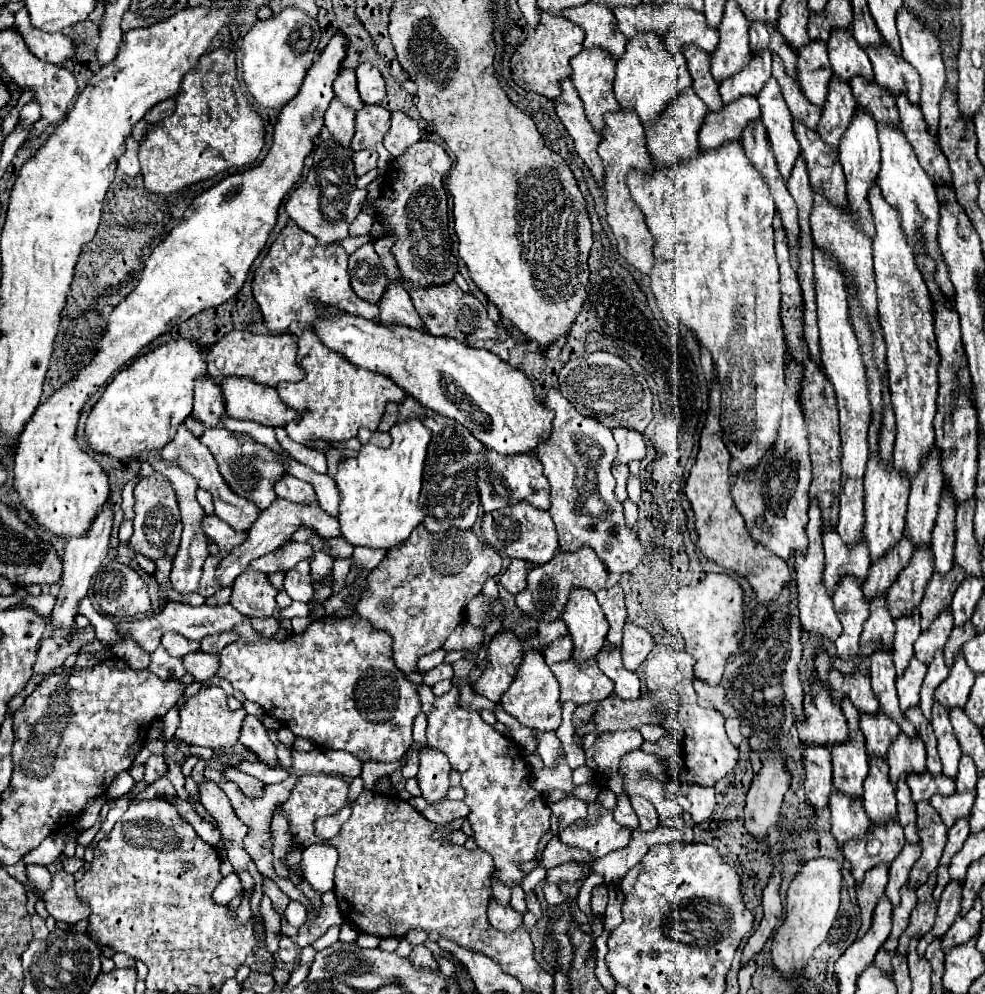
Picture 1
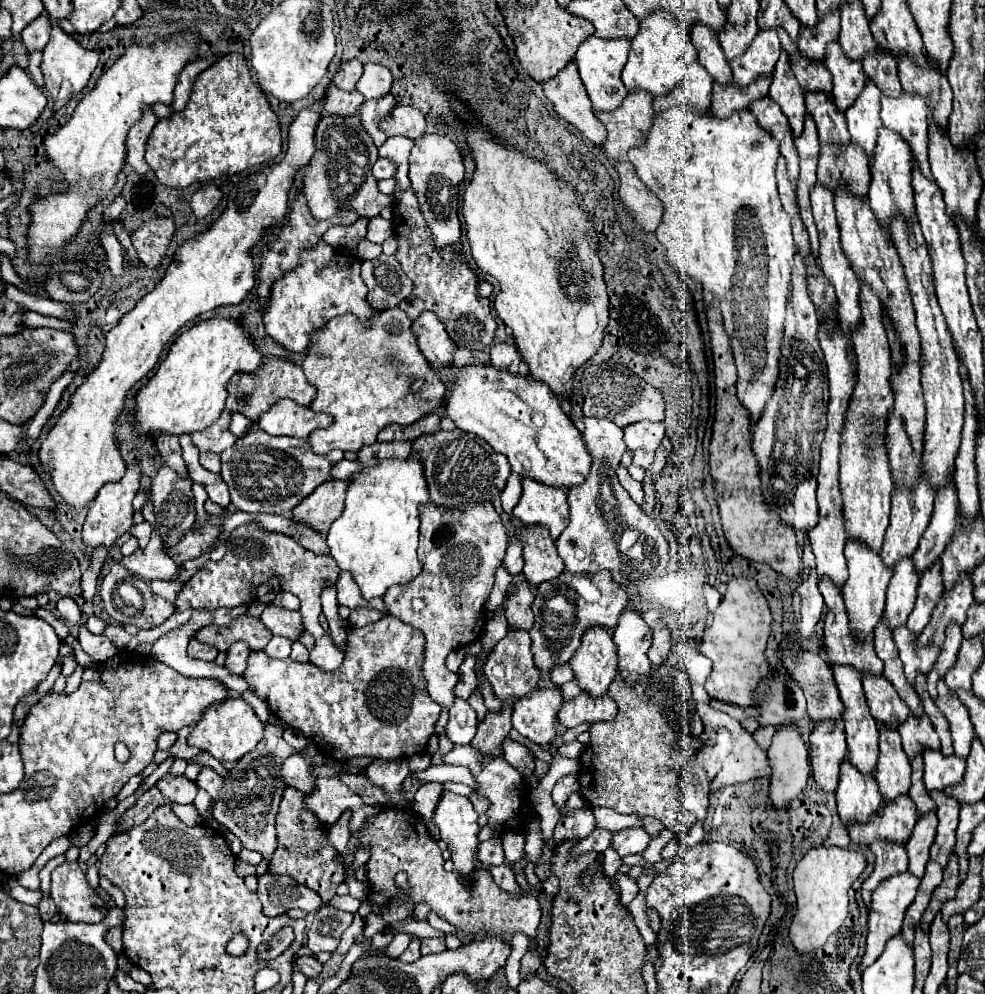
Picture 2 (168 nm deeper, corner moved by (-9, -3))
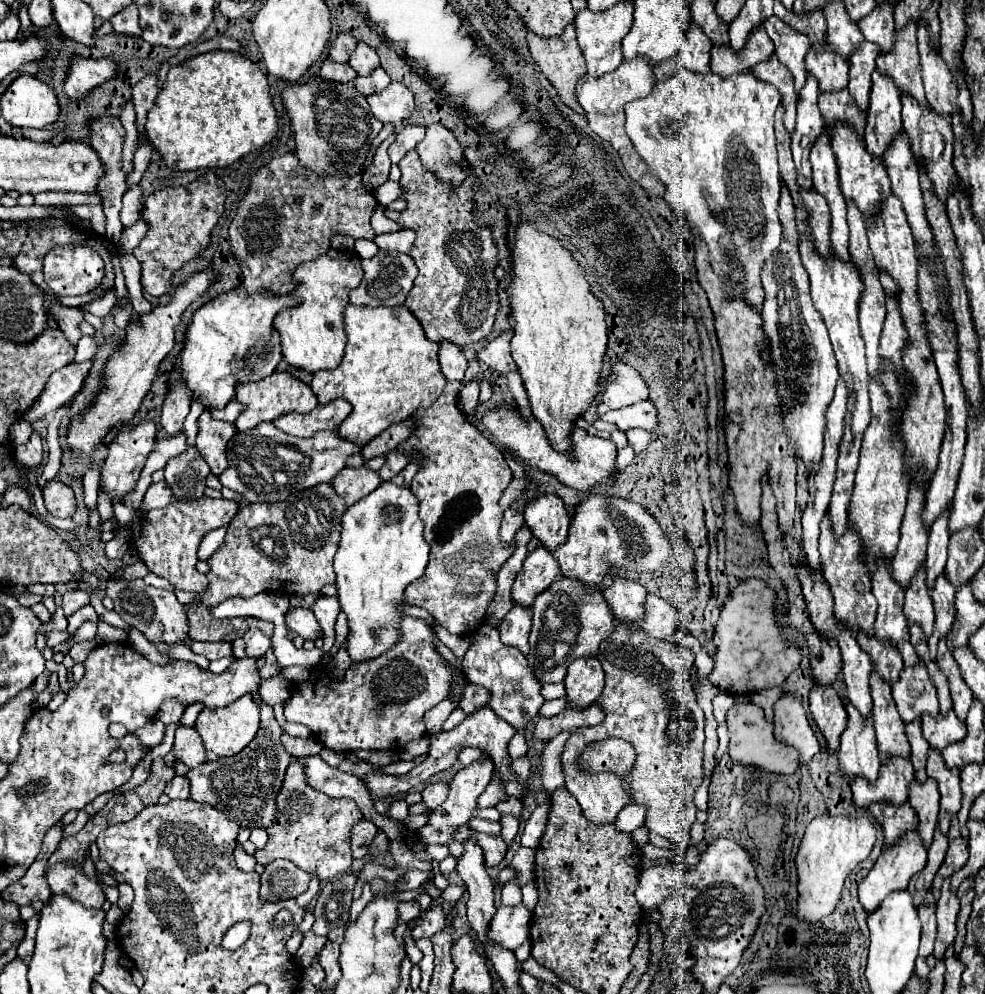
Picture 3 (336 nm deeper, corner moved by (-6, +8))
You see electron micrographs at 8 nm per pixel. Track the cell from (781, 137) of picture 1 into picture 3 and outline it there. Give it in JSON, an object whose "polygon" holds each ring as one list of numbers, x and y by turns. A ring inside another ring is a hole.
{"polygon":[[774,15,768,17,766,25,762,27,766,29,768,37,774,41,776,57,792,71,796,91,800,91,808,75,804,57,810,51,810,39,804,33,796,33,796,29,790,29,790,25,786,25]]}

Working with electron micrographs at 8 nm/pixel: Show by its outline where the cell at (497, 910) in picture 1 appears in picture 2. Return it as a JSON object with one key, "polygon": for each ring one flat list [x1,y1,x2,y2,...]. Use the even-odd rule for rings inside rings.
{"polygon":[[507,864,489,866,489,870,491,870,491,876,493,876,495,884,497,884,501,890,509,892,511,896,519,896,519,894,521,894,521,888,519,888,519,884,517,884,517,880,515,880,515,874,511,872,511,868,509,868]]}

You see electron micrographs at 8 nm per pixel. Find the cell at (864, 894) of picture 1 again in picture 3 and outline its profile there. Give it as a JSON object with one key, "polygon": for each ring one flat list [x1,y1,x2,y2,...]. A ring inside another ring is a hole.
{"polygon":[[906,801,906,805,900,805,894,809,894,805,870,805,870,811,884,827,884,847,890,847,896,843,898,837,912,831,916,827,916,813,912,805]]}

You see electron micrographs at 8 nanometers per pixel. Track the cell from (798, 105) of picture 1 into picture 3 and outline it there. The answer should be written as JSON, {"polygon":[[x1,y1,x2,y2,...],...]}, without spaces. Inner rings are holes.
{"polygon":[[774,1,774,15,788,23,792,29,806,33,812,41,812,51,822,51,826,47,826,19,822,9,814,9,814,13,806,13,806,17,798,17,788,11,784,5]]}

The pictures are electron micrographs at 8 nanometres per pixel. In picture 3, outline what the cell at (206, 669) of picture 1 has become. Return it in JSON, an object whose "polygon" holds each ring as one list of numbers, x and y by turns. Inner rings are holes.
{"polygon":[[248,629,244,635,246,641,246,655,248,657,262,657,270,647,270,637,264,635,260,629]]}

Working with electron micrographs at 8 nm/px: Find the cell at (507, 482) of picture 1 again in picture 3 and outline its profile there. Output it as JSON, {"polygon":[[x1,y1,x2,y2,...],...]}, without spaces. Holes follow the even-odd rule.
{"polygon":[[538,495,538,499,534,499,526,507,524,519,526,519,526,525,530,527,532,535,548,551,558,549,562,543,566,543,570,517,568,517,560,497]]}

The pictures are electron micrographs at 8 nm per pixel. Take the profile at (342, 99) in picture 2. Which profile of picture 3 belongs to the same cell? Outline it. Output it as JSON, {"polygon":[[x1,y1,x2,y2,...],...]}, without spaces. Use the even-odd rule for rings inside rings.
{"polygon":[[324,59,322,63,322,69,320,69,320,75,324,79,330,79,330,81,340,81,340,83,350,83,354,81,356,73,354,69,350,69,350,65,342,65,342,63,336,63,336,61,330,61,330,59]]}

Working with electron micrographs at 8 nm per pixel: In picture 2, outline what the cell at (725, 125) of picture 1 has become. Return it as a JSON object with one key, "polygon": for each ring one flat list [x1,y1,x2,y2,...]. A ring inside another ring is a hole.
{"polygon":[[771,78,755,80,747,88,735,88,733,84,729,86,713,84,713,98,709,106,711,116,725,118,725,116,731,116,733,112,739,112,741,108,749,108,753,100,759,100,767,94,769,84,771,84]]}

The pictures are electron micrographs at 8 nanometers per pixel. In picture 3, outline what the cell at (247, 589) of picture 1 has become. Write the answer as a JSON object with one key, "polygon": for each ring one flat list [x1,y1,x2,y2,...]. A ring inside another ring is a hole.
{"polygon":[[294,609,286,613,286,625,288,629,296,631,302,639,324,639,324,631,318,625,314,613,310,609]]}

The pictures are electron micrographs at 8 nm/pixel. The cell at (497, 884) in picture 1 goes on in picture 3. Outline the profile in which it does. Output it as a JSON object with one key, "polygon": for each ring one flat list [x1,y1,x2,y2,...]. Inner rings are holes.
{"polygon":[[474,817,470,821,470,825,476,829,476,831,484,831,484,833,500,833,500,823,496,821,486,821,486,819,480,819,480,817]]}

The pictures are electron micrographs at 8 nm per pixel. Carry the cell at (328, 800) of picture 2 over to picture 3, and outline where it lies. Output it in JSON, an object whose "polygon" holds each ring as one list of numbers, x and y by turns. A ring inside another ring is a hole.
{"polygon":[[398,799,390,804,388,810,390,819,403,822,409,815,408,804,404,799]]}

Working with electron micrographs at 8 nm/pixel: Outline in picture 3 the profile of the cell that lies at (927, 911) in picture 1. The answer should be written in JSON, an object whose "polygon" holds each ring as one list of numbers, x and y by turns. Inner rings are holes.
{"polygon":[[954,817,954,821,952,821,952,825,950,825,948,837,950,837,950,847,948,847,946,859,944,859,944,863,942,863,942,867,938,869,936,879,934,879,934,895,936,895,936,899,938,899,938,895,940,895,940,889,942,889,944,879,952,877,952,875,954,875,960,867,964,867,966,861,968,861,968,841,960,835,958,819,956,819,956,817]]}

